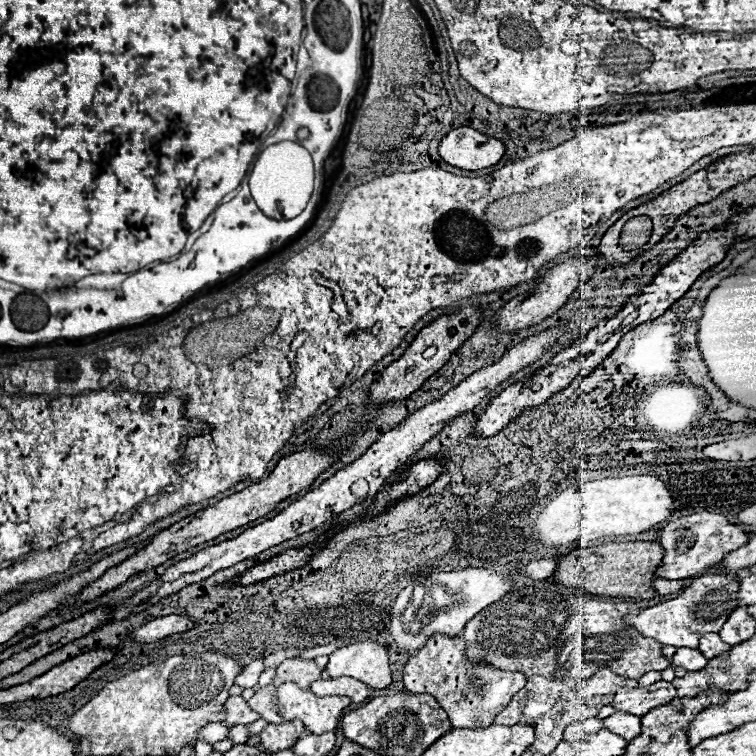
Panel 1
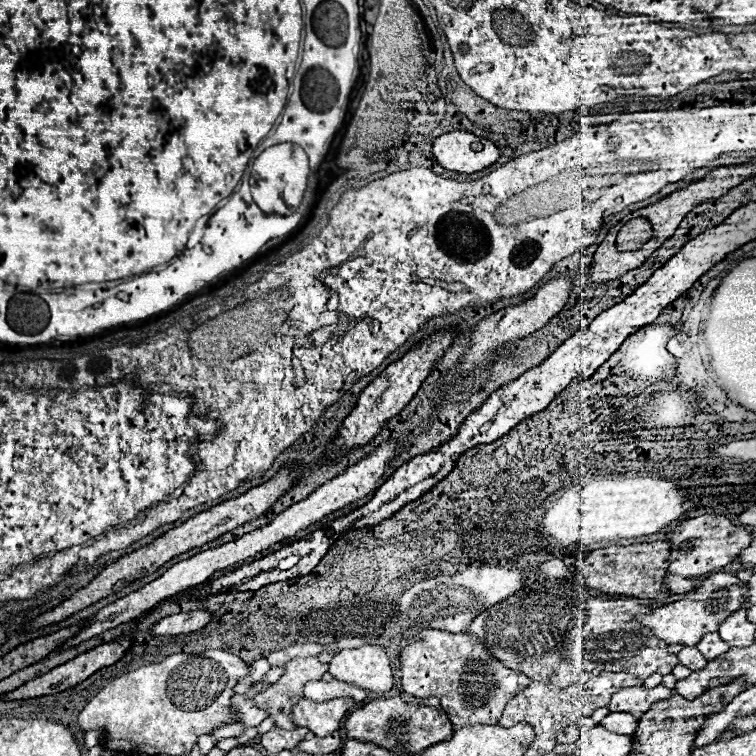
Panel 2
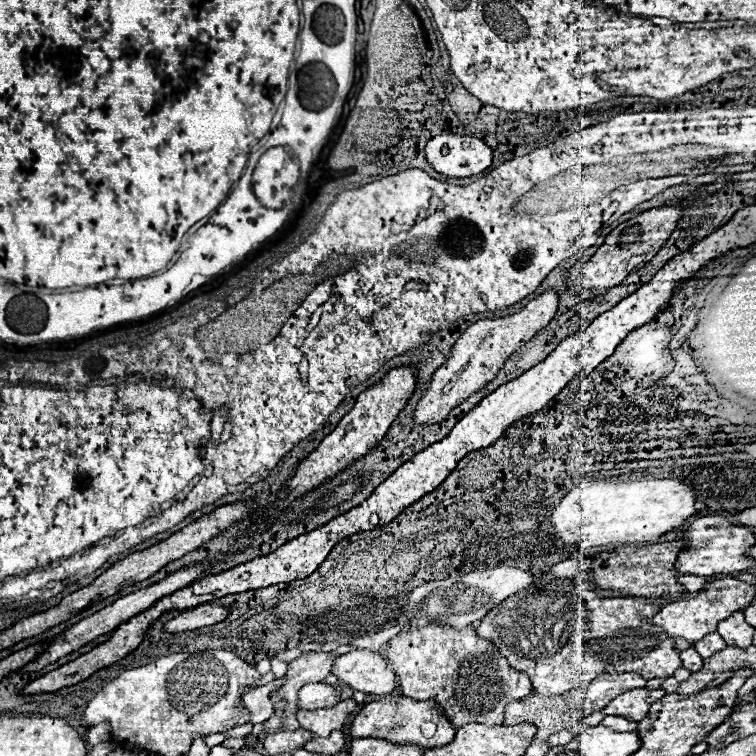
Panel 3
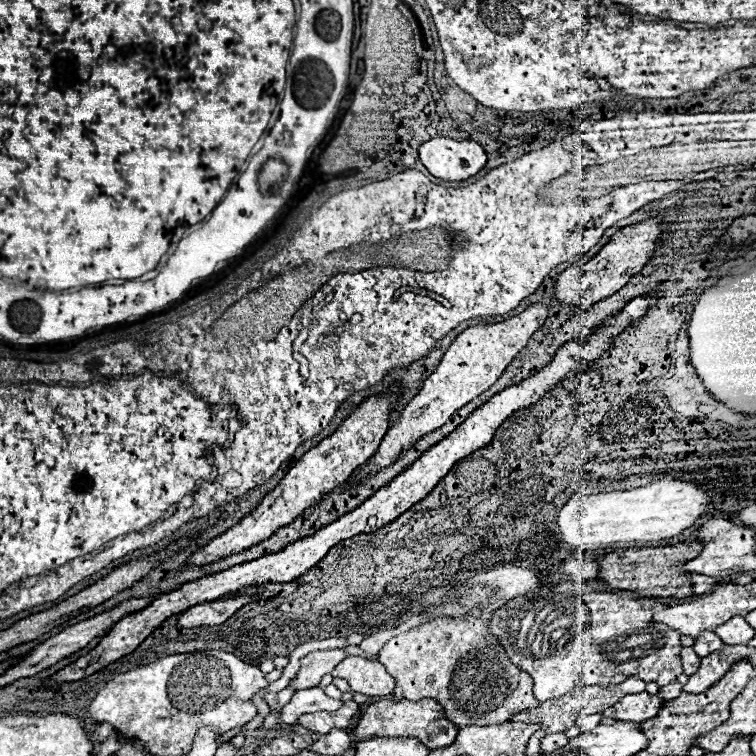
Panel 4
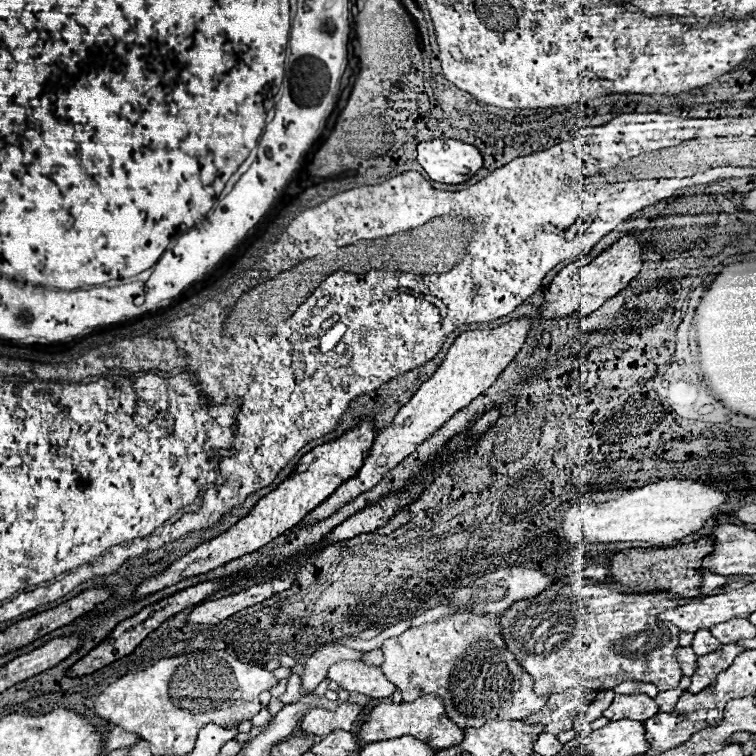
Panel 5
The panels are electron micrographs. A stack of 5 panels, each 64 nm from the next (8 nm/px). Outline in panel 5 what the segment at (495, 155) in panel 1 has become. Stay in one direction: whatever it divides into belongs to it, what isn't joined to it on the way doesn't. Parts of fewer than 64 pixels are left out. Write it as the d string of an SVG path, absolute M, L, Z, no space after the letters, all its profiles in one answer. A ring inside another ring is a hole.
M436 138L418 144L418 162L432 180L462 184L482 168L482 154L474 144Z

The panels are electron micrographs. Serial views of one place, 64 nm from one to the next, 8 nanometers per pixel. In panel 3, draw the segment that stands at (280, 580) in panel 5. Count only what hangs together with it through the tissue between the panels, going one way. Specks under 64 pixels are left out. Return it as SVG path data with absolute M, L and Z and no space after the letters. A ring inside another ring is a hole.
M200 604L198 608L186 610L180 616L168 620L164 624L164 630L174 634L174 632L186 632L186 630L196 630L202 626L212 626L228 616L228 608L222 608L218 604Z

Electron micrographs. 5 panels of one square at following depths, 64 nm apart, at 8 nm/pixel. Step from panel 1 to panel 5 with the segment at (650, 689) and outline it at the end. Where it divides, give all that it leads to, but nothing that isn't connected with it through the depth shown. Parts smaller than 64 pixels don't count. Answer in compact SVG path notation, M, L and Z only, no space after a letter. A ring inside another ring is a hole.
M616 694L616 698L612 700L612 704L604 710L604 718L608 720L624 720L624 718L632 718L632 720L648 720L652 716L656 716L658 704L654 698L646 696L646 694Z

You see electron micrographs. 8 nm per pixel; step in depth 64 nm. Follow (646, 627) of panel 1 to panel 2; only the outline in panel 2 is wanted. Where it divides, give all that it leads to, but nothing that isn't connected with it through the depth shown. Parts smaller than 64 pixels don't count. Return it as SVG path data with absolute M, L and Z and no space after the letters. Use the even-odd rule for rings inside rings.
M714 572L706 576L692 592L684 594L682 600L664 604L650 614L636 616L636 620L652 630L652 636L668 642L668 644L682 644L682 646L696 646L700 638L708 632L718 632L720 622L728 618L732 612L736 612L744 604L744 594L746 594L746 584L738 580L734 574L728 572Z

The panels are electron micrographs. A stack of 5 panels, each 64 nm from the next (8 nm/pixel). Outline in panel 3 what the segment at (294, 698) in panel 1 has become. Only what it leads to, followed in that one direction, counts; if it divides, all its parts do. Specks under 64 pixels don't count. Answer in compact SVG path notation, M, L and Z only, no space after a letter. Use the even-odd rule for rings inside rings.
M348 698L340 700L332 708L320 708L320 710L298 710L298 722L302 728L314 732L316 736L328 736L332 730L342 730L348 716L354 712L358 704Z

